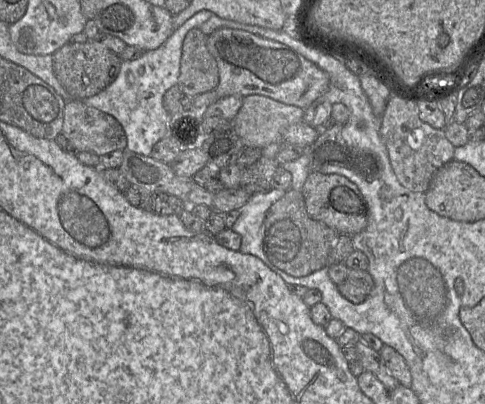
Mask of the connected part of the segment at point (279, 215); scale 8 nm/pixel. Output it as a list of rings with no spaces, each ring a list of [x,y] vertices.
[[[293,188],[271,205],[263,223],[264,253],[271,263],[293,277],[308,276],[327,266],[328,255],[338,233],[312,219],[301,191]]]

